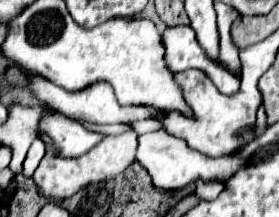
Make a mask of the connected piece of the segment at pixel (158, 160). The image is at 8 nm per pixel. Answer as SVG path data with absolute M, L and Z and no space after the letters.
M161 129L161 131L147 133L147 135L139 137L137 159L149 171L151 183L155 189L179 191L179 189L185 189L189 183L197 183L199 179L225 183L229 177L233 177L247 163L249 157L217 157L217 159L213 159L213 157L193 151L189 145L183 143L183 139L177 139Z

